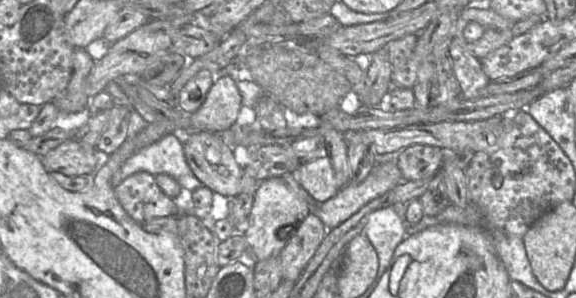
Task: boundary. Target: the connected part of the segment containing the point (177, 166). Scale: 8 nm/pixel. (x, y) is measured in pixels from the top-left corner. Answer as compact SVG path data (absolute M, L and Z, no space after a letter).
M169 134L139 150L113 175L113 188L130 175L141 171L153 176L167 174L174 178L186 193L201 187L203 184L195 177L186 162L182 142L181 135Z

